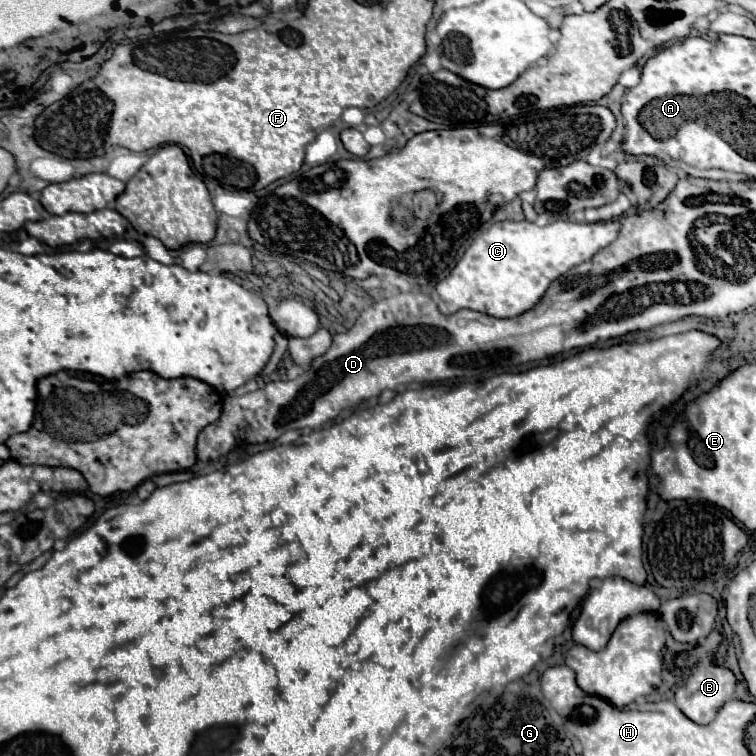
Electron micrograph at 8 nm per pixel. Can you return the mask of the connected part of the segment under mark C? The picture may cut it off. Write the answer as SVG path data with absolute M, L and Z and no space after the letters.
M577 210L561 218L553 216L546 226L537 226L529 220L491 224L471 242L449 276L435 284L439 310L443 314L455 314L469 308L483 314L489 312L495 318L513 318L533 308L555 278L589 260L597 250L617 238L619 220L590 224L584 219L584 211Z

